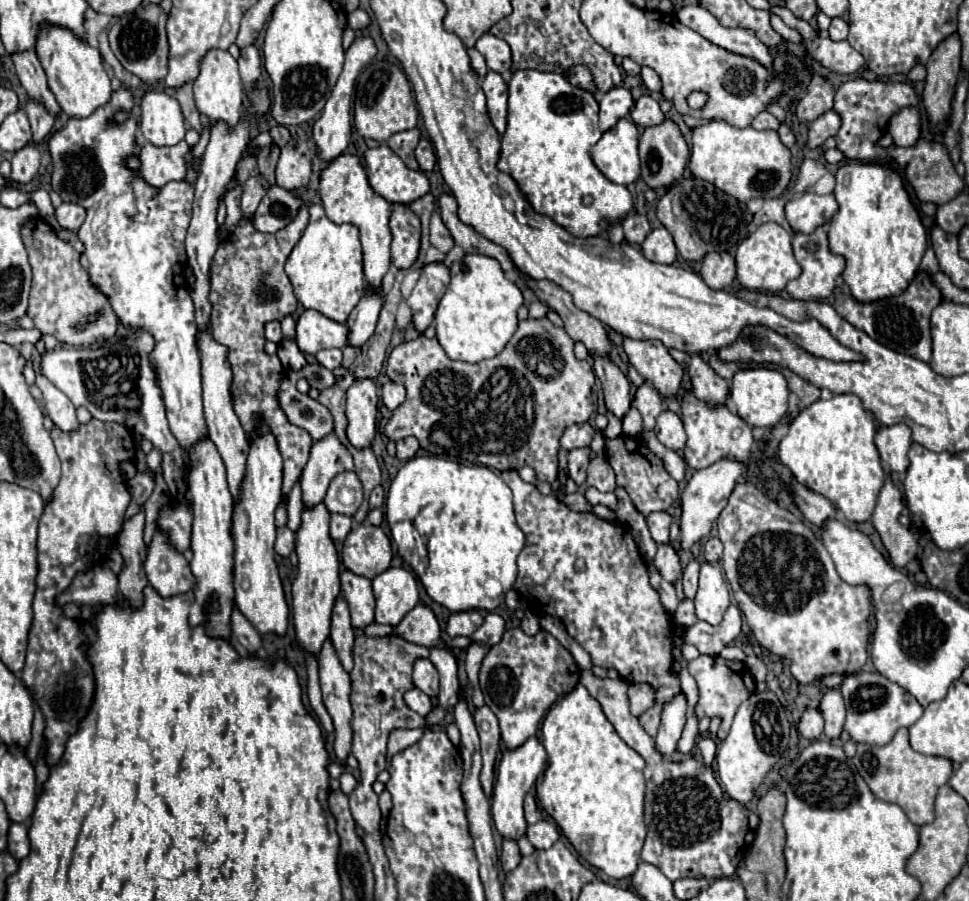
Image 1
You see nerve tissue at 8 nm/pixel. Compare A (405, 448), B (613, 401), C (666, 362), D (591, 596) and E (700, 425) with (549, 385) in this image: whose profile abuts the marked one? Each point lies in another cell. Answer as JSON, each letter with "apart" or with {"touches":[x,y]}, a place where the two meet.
{"A":{"touches":[409,436]},"B":{"touches":[593,371]},"C":"apart","D":{"touches":[509,469]},"E":"apart"}

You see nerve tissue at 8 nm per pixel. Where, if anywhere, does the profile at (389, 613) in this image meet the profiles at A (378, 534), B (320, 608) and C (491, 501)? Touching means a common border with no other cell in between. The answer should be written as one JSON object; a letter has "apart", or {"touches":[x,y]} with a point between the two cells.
{"A":{"touches":[380,573]},"B":"apart","C":{"touches":[414,574]}}

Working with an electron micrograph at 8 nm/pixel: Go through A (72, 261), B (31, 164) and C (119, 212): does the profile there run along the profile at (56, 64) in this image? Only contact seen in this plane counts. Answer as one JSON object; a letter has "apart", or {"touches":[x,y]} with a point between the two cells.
{"A":"apart","B":"apart","C":{"touches":[94,109]}}

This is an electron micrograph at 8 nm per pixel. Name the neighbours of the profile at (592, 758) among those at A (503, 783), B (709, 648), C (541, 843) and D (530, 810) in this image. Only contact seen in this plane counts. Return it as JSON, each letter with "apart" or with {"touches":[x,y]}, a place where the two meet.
{"A":{"touches":[546,761]},"B":"apart","C":{"touches":[558,828]},"D":{"touches":[536,800]}}

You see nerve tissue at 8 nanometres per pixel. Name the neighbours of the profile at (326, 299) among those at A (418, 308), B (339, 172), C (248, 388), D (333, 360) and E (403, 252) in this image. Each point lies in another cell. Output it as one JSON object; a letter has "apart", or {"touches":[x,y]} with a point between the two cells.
{"A":"apart","B":{"touches":[358,236]},"C":{"touches":[289,256]},"D":"apart","E":"apart"}

